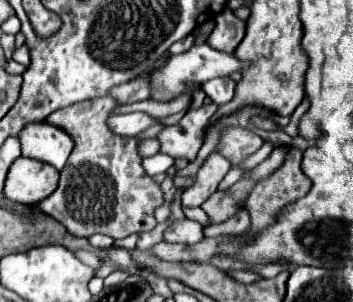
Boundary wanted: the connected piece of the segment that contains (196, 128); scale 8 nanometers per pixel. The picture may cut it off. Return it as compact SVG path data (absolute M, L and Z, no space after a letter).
M215 103L203 105L196 111L190 111L188 115L182 117L178 125L166 127L158 139L162 143L160 153L168 153L174 159L178 157L188 157L190 161L196 159L200 147L204 145L206 137L206 127L217 111L218 106Z

